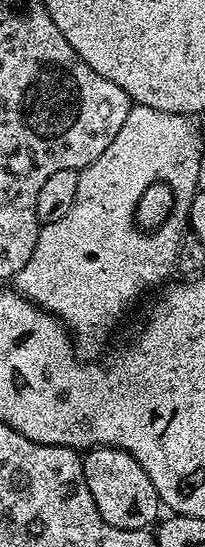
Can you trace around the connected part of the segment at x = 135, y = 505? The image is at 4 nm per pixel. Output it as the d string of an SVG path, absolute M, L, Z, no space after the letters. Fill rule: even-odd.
M89 448L82 459L86 486L90 486L94 506L98 506L98 514L102 514L110 526L118 526L122 530L151 529L161 519L162 505L158 490L154 490L154 482L150 482L146 470L138 466L129 452L121 448Z

